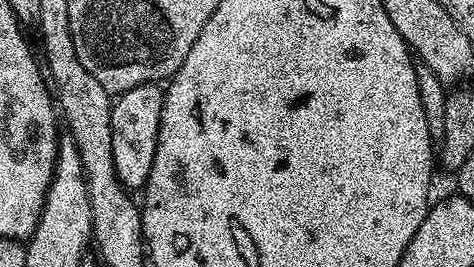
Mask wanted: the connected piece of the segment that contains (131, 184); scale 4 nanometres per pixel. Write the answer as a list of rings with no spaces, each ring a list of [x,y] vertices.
[[[146,83],[118,92],[112,102],[113,165],[120,183],[128,192],[135,193],[135,190],[138,192],[146,188],[147,178],[153,169],[153,157],[157,153],[157,137],[161,129],[163,92],[164,88],[159,83]]]

